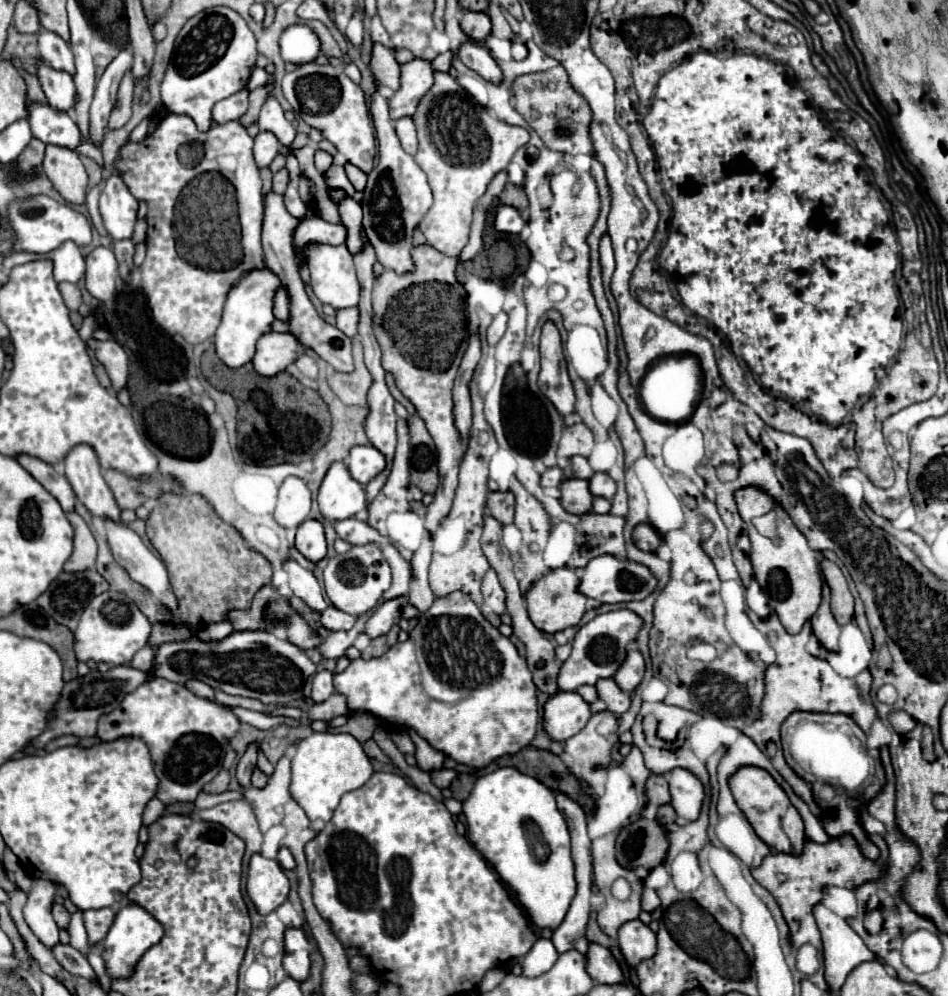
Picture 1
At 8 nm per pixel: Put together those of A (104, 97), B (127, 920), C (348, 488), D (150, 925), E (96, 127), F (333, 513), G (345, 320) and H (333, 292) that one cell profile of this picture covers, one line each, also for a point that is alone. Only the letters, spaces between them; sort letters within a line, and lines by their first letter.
A E
B D
C F
G
H

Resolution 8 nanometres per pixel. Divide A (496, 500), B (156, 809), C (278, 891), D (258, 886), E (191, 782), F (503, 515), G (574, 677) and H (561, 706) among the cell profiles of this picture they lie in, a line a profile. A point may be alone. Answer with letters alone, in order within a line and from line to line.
A F
B
C D
E
G
H

